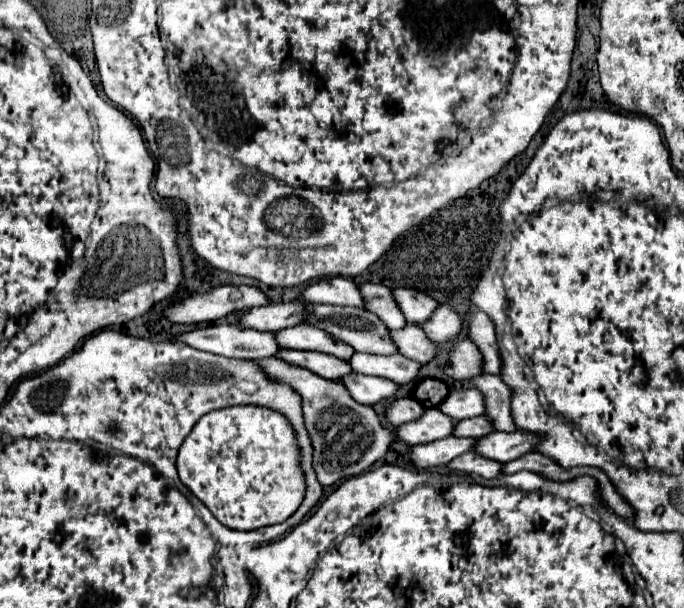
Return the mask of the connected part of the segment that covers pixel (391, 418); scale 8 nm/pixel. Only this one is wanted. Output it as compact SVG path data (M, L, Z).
M398 398L398 400L394 400L384 410L388 422L394 428L400 426L400 424L404 424L404 422L408 422L408 420L416 420L416 416L422 416L422 412L424 412L424 408L416 400L412 400L412 398Z

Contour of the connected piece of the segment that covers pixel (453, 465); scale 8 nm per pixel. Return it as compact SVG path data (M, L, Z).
M466 452L454 458L446 468L454 472L464 472L464 474L478 474L482 478L496 478L500 474L502 464L496 460L488 460L484 456L476 456L474 452Z

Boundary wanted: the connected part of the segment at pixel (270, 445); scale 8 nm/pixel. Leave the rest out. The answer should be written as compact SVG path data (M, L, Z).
M232 406L202 416L186 436L178 452L178 476L190 492L200 498L206 508L232 530L258 530L262 526L280 524L296 508L304 496L304 476L296 456L296 436L292 426L278 412L256 406Z

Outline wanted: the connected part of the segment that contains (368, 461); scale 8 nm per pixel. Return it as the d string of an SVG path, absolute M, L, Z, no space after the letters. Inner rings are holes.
M260 358L254 362L262 368L268 380L290 386L302 398L304 426L308 430L314 450L312 466L322 486L334 486L340 480L358 476L386 454L394 432L382 426L378 414L370 406L356 404L348 396L348 392L340 388L340 384L332 384L332 380L324 380L308 372L306 368L292 368L292 364L280 364L280 360L276 358Z

